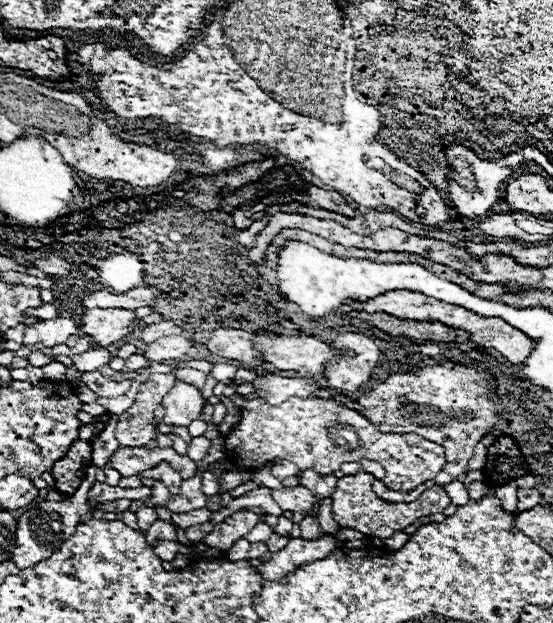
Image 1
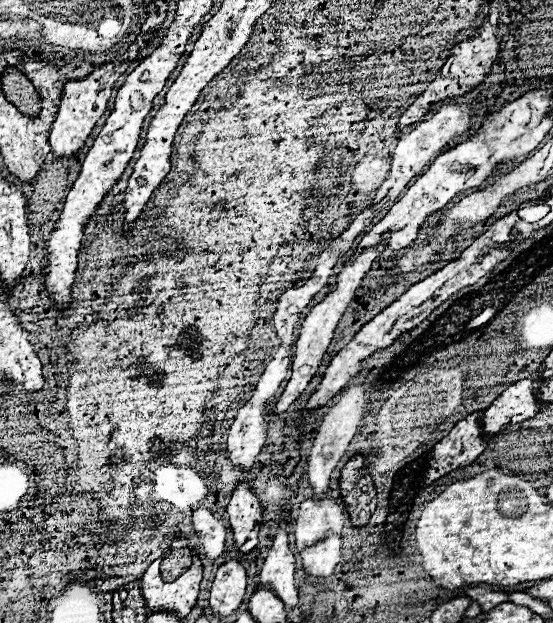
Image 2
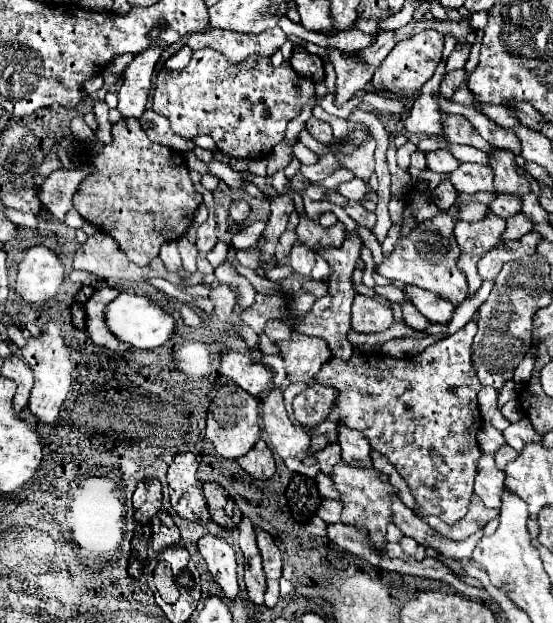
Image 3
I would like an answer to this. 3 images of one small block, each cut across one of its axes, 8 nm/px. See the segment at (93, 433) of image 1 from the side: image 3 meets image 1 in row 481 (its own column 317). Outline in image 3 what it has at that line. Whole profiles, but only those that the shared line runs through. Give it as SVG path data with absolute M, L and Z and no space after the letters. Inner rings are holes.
M300 46L294 48L292 68L294 68L300 76L306 76L306 78L310 78L310 80L314 80L314 82L322 82L322 80L326 80L322 58L316 56L316 54L306 52L306 50L300 48Z

